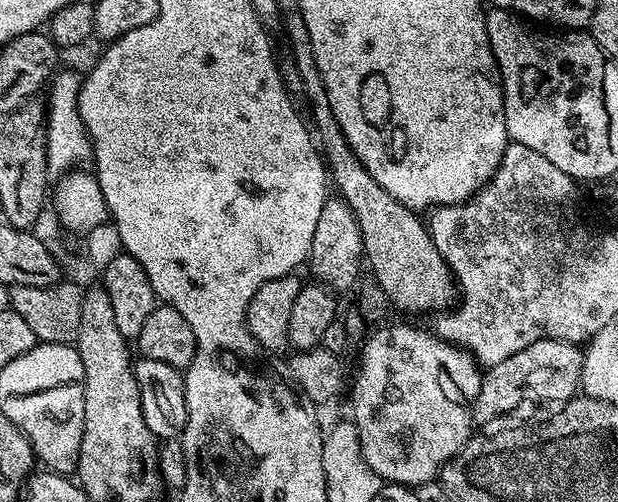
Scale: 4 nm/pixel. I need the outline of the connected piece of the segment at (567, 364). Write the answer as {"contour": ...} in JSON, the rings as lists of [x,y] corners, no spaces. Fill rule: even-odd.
{"contour":[[[562,340],[531,342],[531,346],[519,350],[519,354],[511,354],[511,358],[503,358],[503,362],[499,362],[482,375],[479,394],[473,403],[474,421],[481,425],[487,423],[488,420],[495,419],[496,416],[503,415],[504,412],[513,412],[528,396],[533,400],[558,400],[558,402],[574,399],[581,387],[581,371],[584,361],[585,353],[578,345],[568,344]]]}

